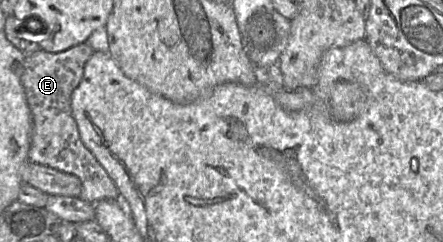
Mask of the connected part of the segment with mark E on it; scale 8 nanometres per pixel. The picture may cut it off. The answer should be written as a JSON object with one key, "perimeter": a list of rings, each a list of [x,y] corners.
{"perimeter":[[[84,42],[57,53],[41,49],[27,54],[21,82],[32,115],[28,160],[78,177],[82,183],[79,198],[95,204],[103,199],[117,199],[119,191],[93,153],[83,144],[72,115],[71,95],[79,85],[85,63],[93,52]]]}

